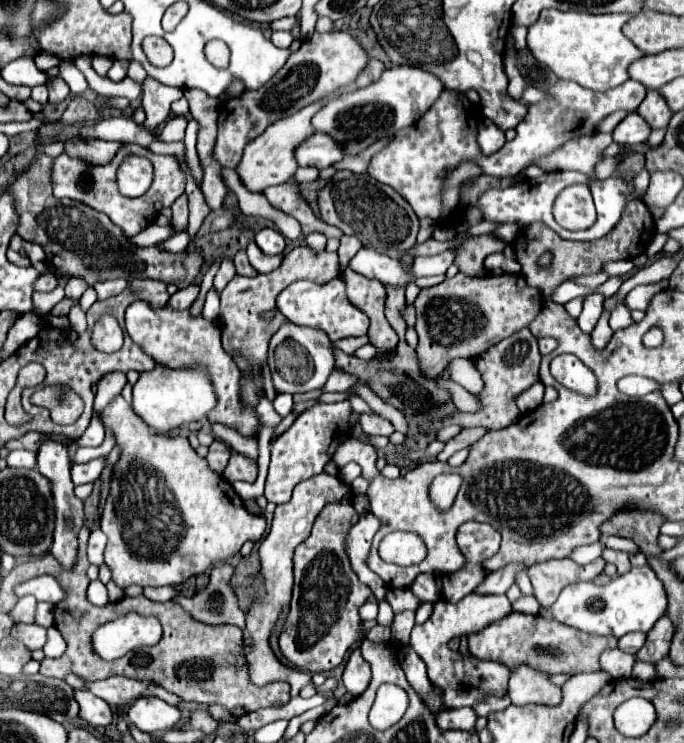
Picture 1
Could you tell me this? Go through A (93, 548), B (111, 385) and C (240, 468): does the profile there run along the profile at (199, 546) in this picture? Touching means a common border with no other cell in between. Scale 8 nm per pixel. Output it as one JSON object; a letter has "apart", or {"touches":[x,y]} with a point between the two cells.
{"A":{"touches":[105,543]},"B":{"touches":[108,405]},"C":{"touches":[226,479]}}

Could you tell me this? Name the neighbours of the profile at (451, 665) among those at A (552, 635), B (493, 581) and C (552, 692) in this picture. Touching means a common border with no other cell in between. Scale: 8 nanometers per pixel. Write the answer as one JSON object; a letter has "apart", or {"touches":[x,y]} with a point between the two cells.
{"A":{"touches":[492,660]},"B":{"touches":[489,593]},"C":{"touches":[508,682]}}

